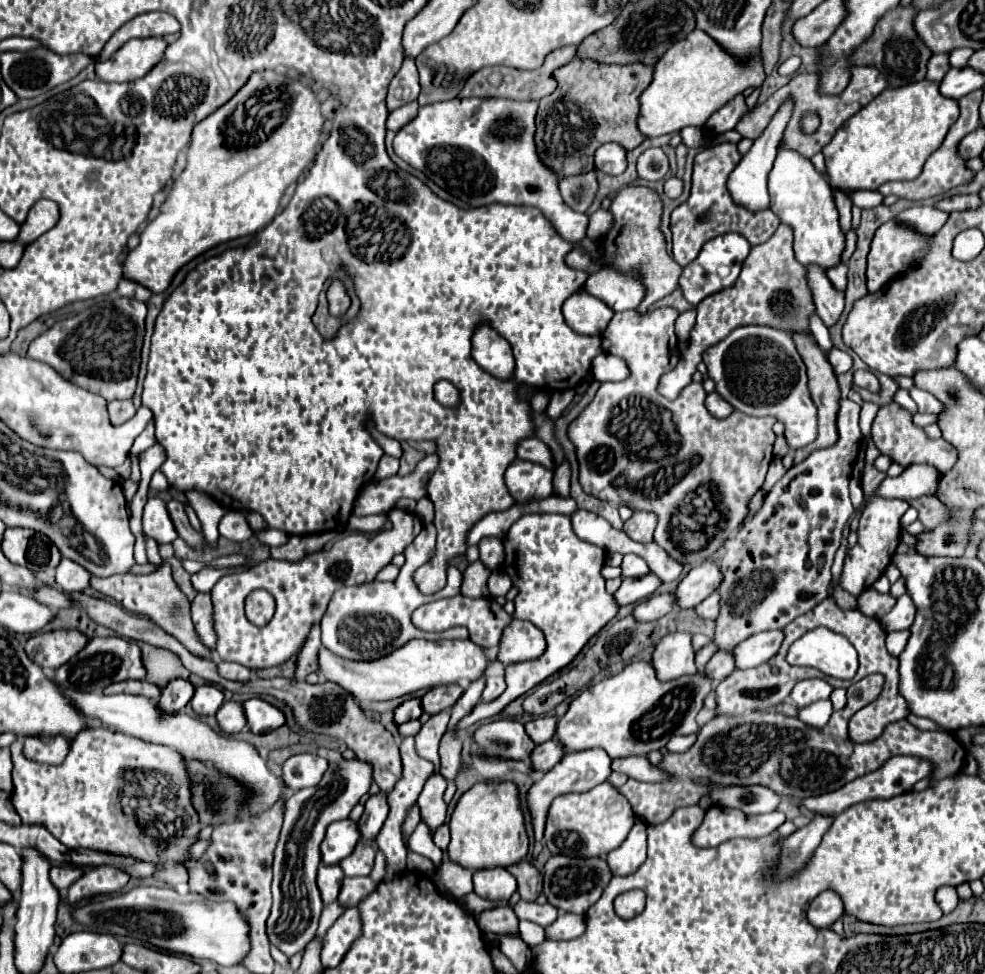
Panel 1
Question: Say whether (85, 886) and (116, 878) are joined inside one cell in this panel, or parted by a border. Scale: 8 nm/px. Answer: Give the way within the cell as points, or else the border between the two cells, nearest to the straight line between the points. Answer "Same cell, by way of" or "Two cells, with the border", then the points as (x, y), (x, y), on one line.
Same cell, by way of (108, 883)

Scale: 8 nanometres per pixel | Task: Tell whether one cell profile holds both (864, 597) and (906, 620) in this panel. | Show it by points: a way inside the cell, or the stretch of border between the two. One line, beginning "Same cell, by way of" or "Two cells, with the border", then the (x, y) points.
Two cells, with the border (881, 620), (894, 608), (897, 598)

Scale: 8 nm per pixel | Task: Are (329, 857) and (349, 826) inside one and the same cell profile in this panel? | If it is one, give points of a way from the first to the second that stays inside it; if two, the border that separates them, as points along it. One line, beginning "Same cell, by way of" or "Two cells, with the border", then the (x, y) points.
Same cell, by way of (332, 855)

